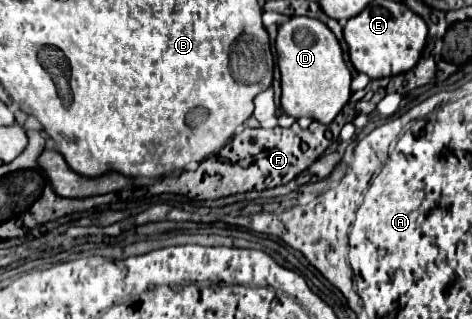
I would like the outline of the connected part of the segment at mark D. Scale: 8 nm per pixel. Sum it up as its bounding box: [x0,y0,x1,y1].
[276,16,352,124]

